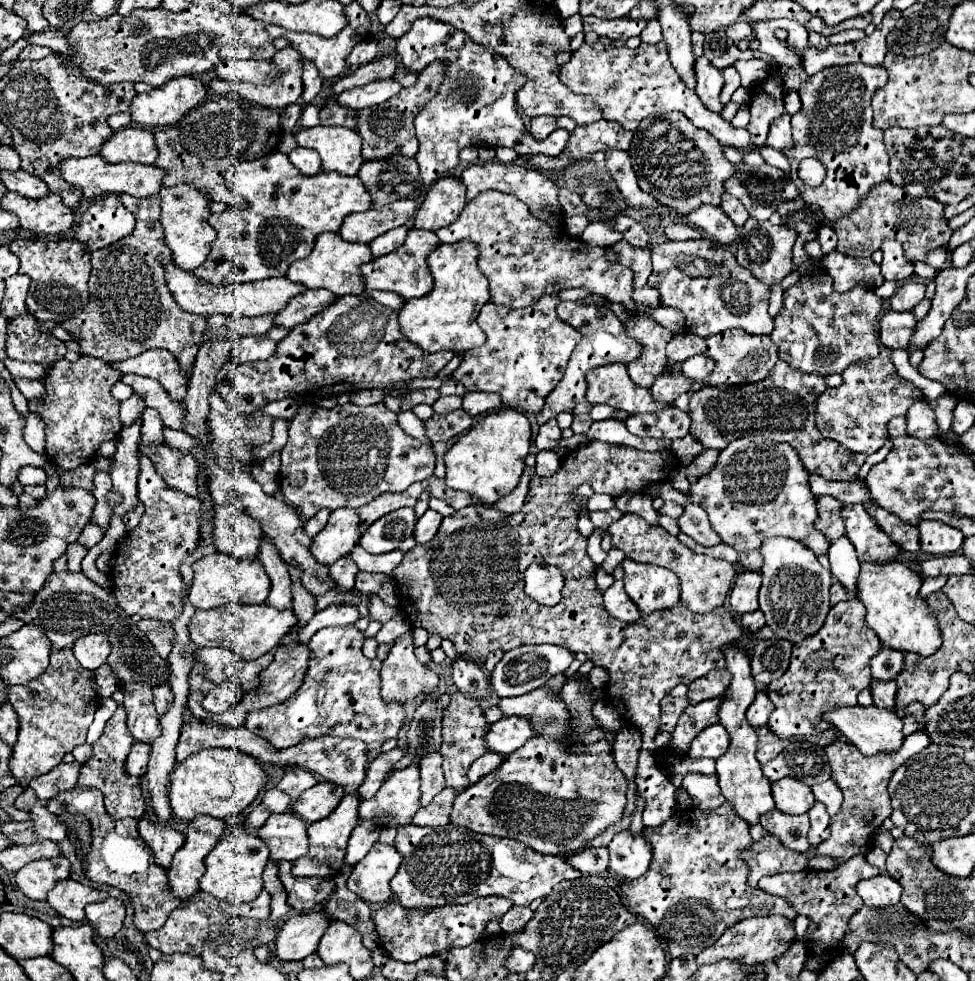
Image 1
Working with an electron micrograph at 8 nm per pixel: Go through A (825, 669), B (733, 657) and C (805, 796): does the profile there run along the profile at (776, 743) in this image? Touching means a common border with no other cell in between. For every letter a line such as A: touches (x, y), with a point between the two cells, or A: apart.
A: touches (778, 734)
B: touches (756, 746)
C: apart

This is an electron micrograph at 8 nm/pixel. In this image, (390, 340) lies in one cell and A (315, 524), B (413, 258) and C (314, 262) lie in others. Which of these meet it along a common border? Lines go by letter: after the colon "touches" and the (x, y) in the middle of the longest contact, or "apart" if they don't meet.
A: apart
B: touches (387, 290)
C: touches (352, 294)

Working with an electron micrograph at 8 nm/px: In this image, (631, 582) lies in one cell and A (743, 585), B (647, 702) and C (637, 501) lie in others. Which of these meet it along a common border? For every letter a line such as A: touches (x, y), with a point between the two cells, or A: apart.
A: apart
B: touches (662, 610)
C: apart

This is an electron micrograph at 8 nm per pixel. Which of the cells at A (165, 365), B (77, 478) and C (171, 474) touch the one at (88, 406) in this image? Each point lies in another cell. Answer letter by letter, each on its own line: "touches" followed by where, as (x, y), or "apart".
A: touches (116, 368)
B: touches (77, 466)
C: apart

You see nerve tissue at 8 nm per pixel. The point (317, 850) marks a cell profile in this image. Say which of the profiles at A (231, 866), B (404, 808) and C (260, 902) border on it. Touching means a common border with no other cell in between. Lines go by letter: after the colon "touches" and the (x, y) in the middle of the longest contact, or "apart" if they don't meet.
A: apart
B: touches (358, 808)
C: apart

